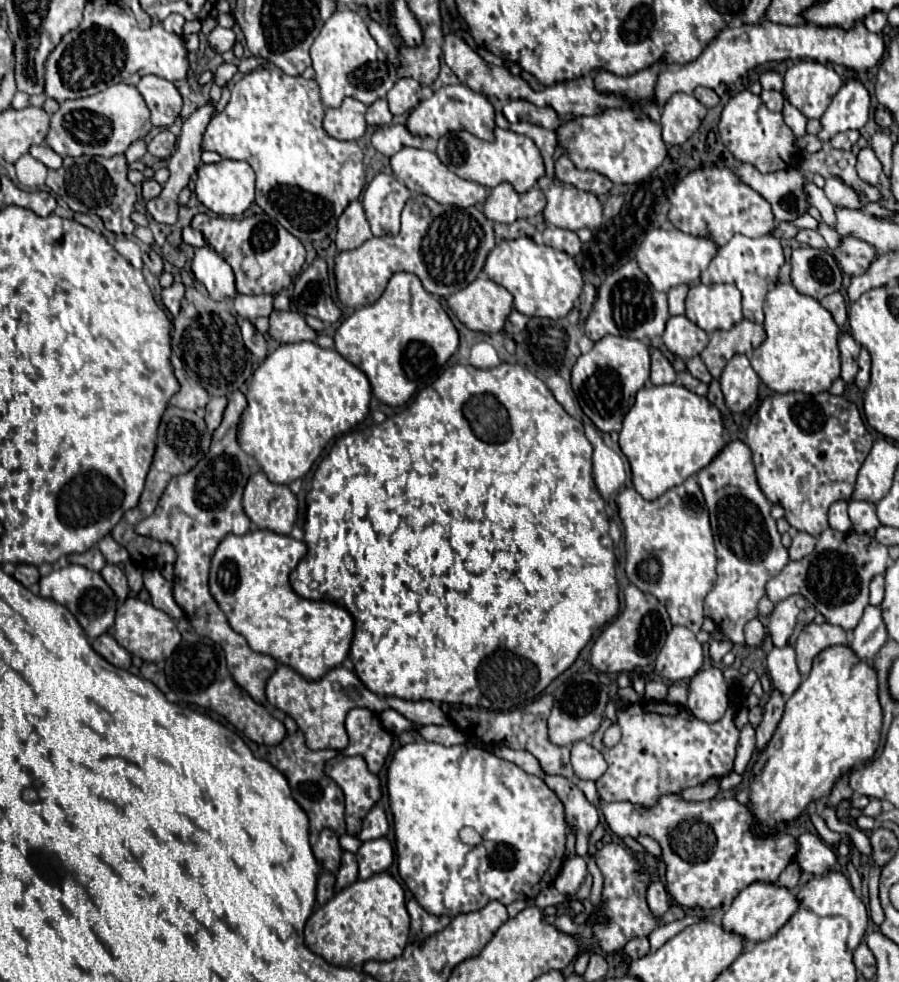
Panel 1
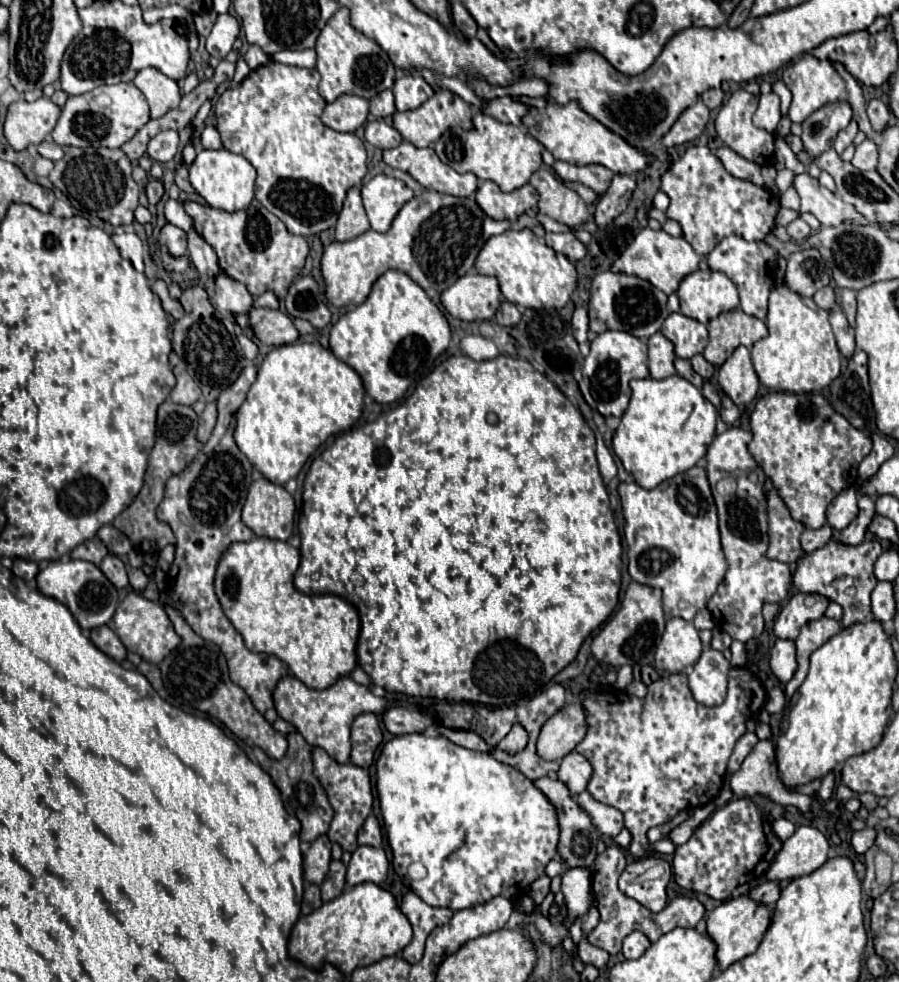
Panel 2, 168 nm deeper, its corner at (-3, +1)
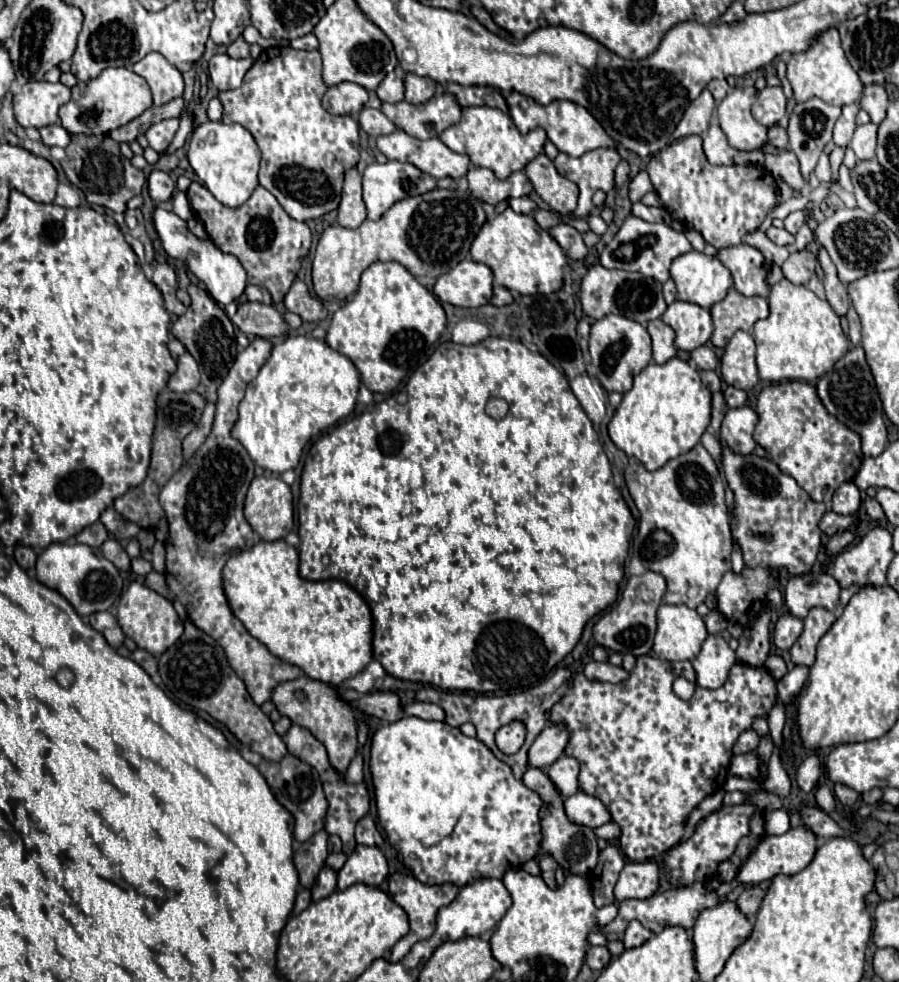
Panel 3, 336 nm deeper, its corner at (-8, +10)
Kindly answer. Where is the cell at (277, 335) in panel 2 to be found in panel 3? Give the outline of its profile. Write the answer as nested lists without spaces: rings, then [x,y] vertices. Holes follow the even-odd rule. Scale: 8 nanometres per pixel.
[[[243,302],[237,306],[231,322],[243,332],[259,338],[275,338],[289,332],[283,316],[273,308],[261,302]]]

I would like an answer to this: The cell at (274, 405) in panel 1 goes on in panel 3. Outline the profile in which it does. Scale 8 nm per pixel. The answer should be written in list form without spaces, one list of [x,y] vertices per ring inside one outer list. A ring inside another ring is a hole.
[[[289,336],[273,346],[271,358],[261,366],[257,378],[247,384],[231,436],[243,444],[251,460],[263,470],[275,474],[291,470],[299,464],[301,450],[313,436],[353,412],[359,384],[359,372],[347,356],[331,350],[321,340]]]

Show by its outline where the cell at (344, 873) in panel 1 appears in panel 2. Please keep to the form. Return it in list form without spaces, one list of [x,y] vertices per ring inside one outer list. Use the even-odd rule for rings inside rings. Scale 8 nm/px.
[[[332,861],[330,875],[322,883],[322,899],[332,901],[344,891],[344,887],[346,887],[346,865],[342,861]]]

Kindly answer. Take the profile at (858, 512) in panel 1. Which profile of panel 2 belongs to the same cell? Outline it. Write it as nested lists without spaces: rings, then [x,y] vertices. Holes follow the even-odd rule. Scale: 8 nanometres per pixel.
[[[860,495],[858,497],[858,507],[860,507],[858,517],[846,529],[842,529],[838,533],[838,539],[842,543],[846,543],[846,545],[858,545],[864,539],[864,535],[866,535],[870,523],[872,523],[872,519],[874,519],[874,515],[876,515],[874,501],[868,495]]]

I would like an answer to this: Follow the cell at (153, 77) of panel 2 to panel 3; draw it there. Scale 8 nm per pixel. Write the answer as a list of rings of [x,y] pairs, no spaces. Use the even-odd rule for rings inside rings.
[[[151,52],[133,64],[133,72],[143,76],[153,92],[153,104],[163,106],[183,96],[183,76],[161,54]]]

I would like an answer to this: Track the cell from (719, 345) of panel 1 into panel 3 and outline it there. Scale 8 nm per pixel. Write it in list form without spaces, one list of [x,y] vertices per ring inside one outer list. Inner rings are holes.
[[[729,288],[727,296],[713,304],[711,308],[711,320],[715,326],[713,332],[713,346],[725,348],[727,342],[731,340],[731,336],[737,330],[751,330],[751,326],[769,316],[769,306],[767,300],[761,296],[743,296],[739,292],[735,292],[735,288]]]

